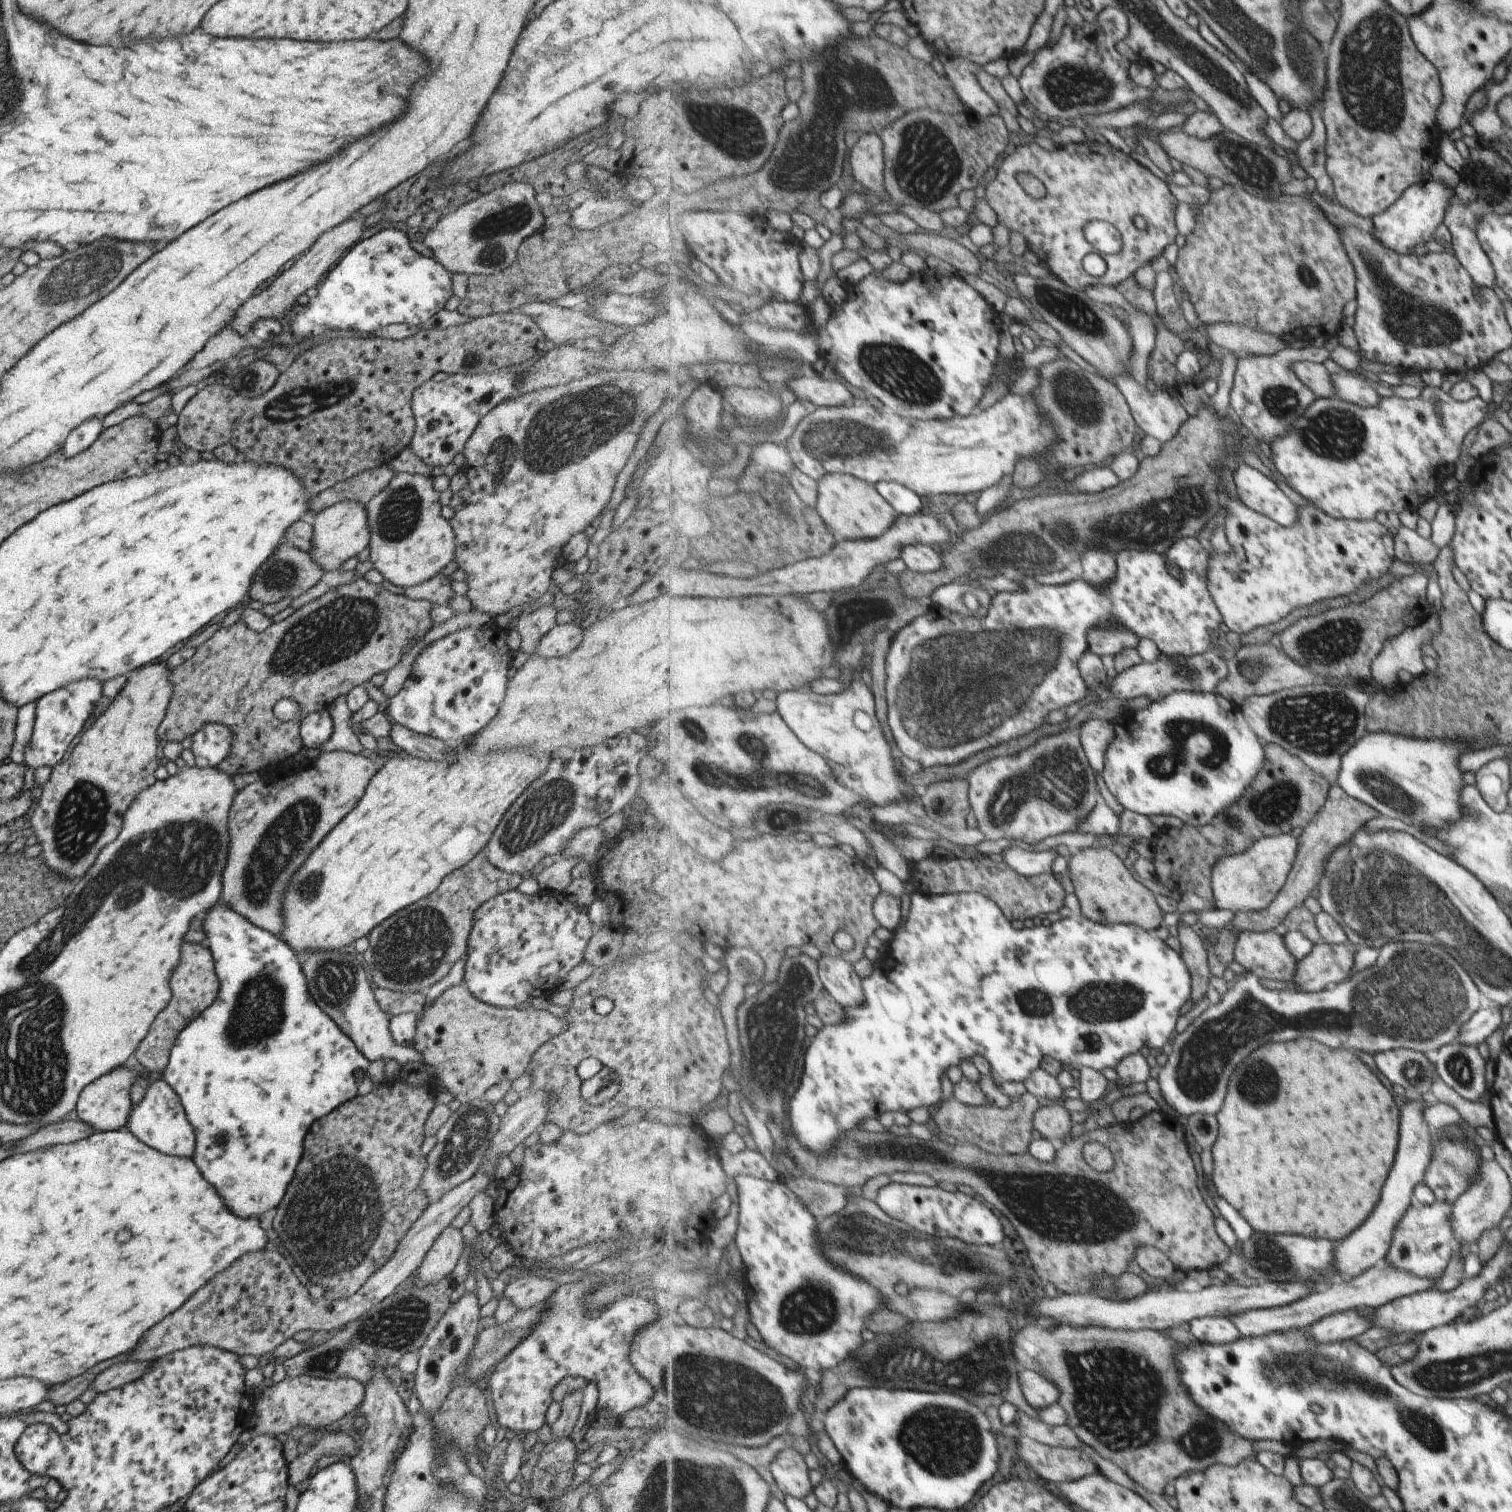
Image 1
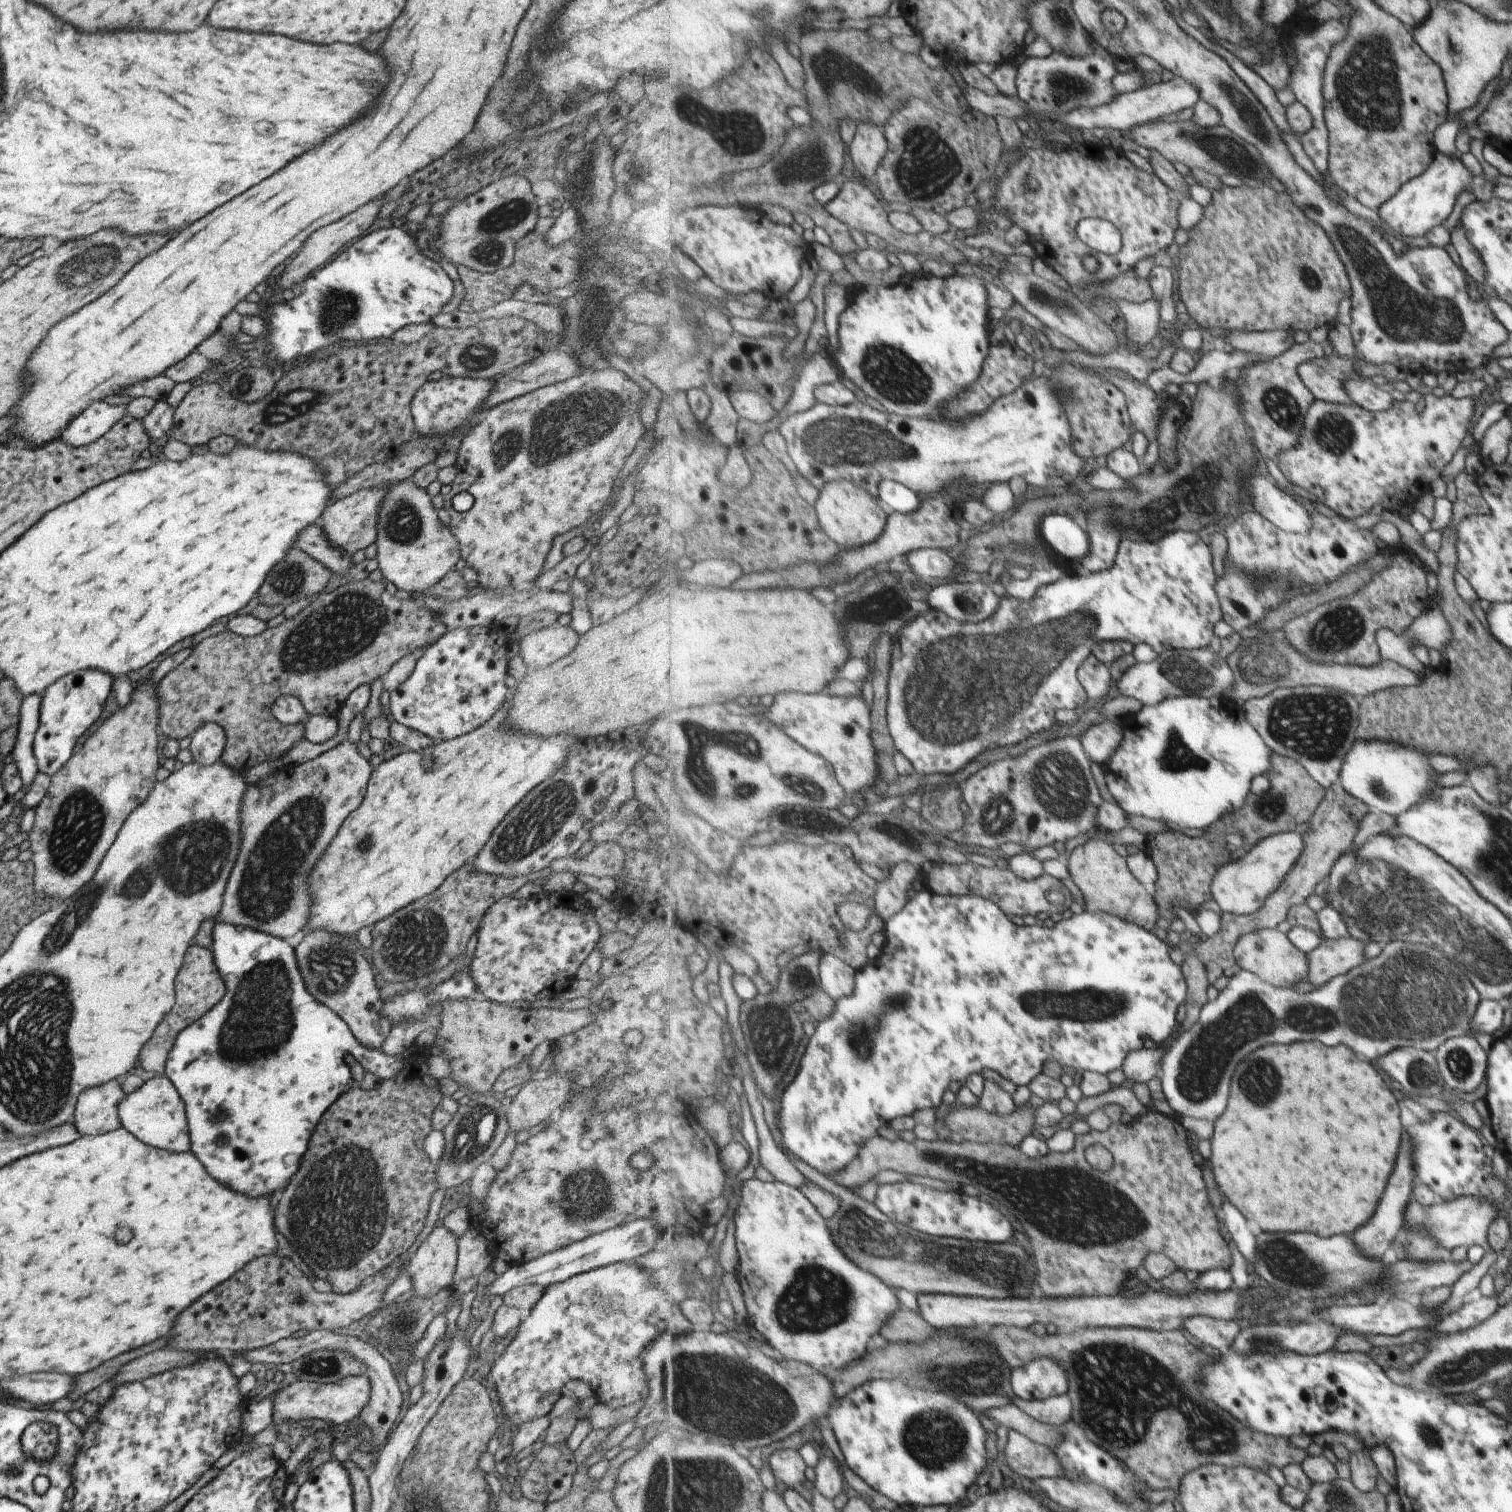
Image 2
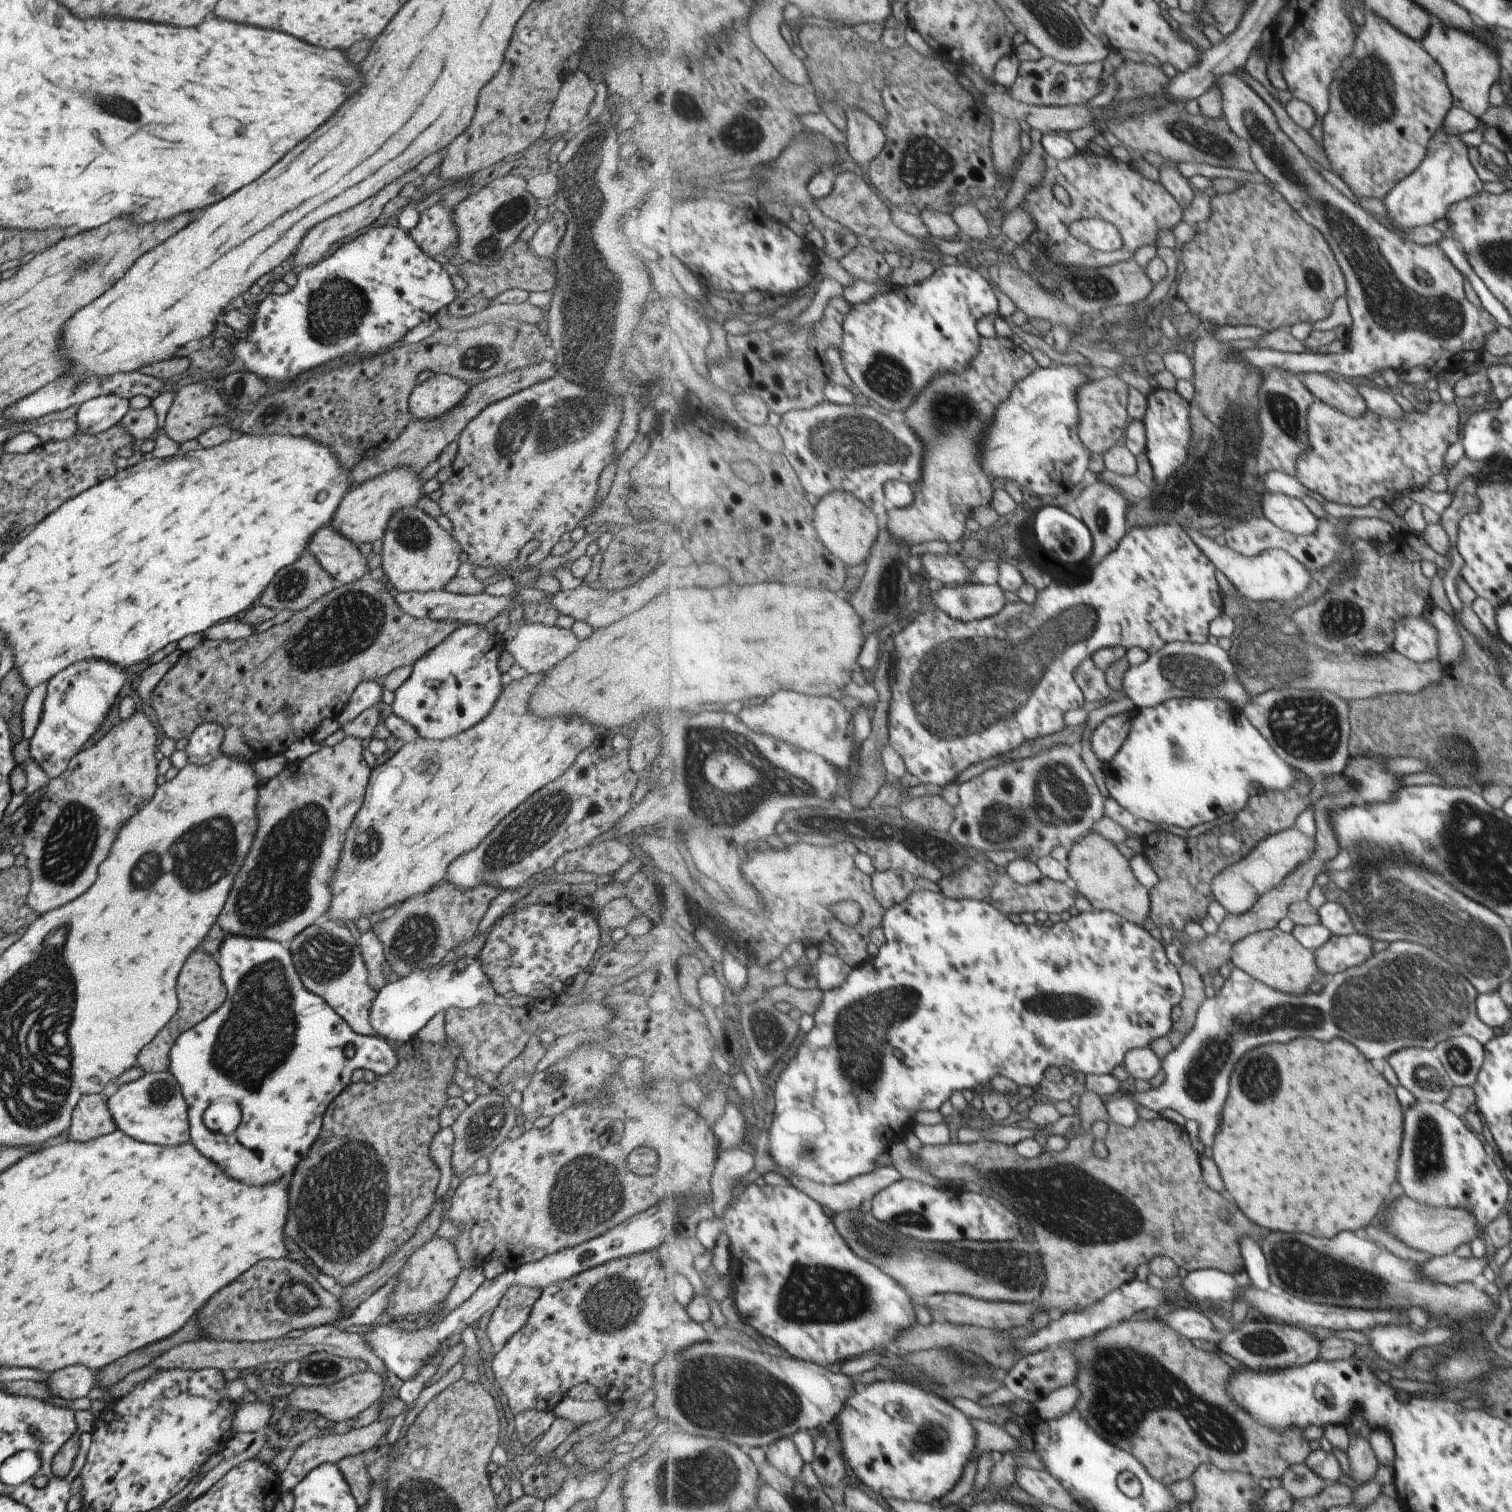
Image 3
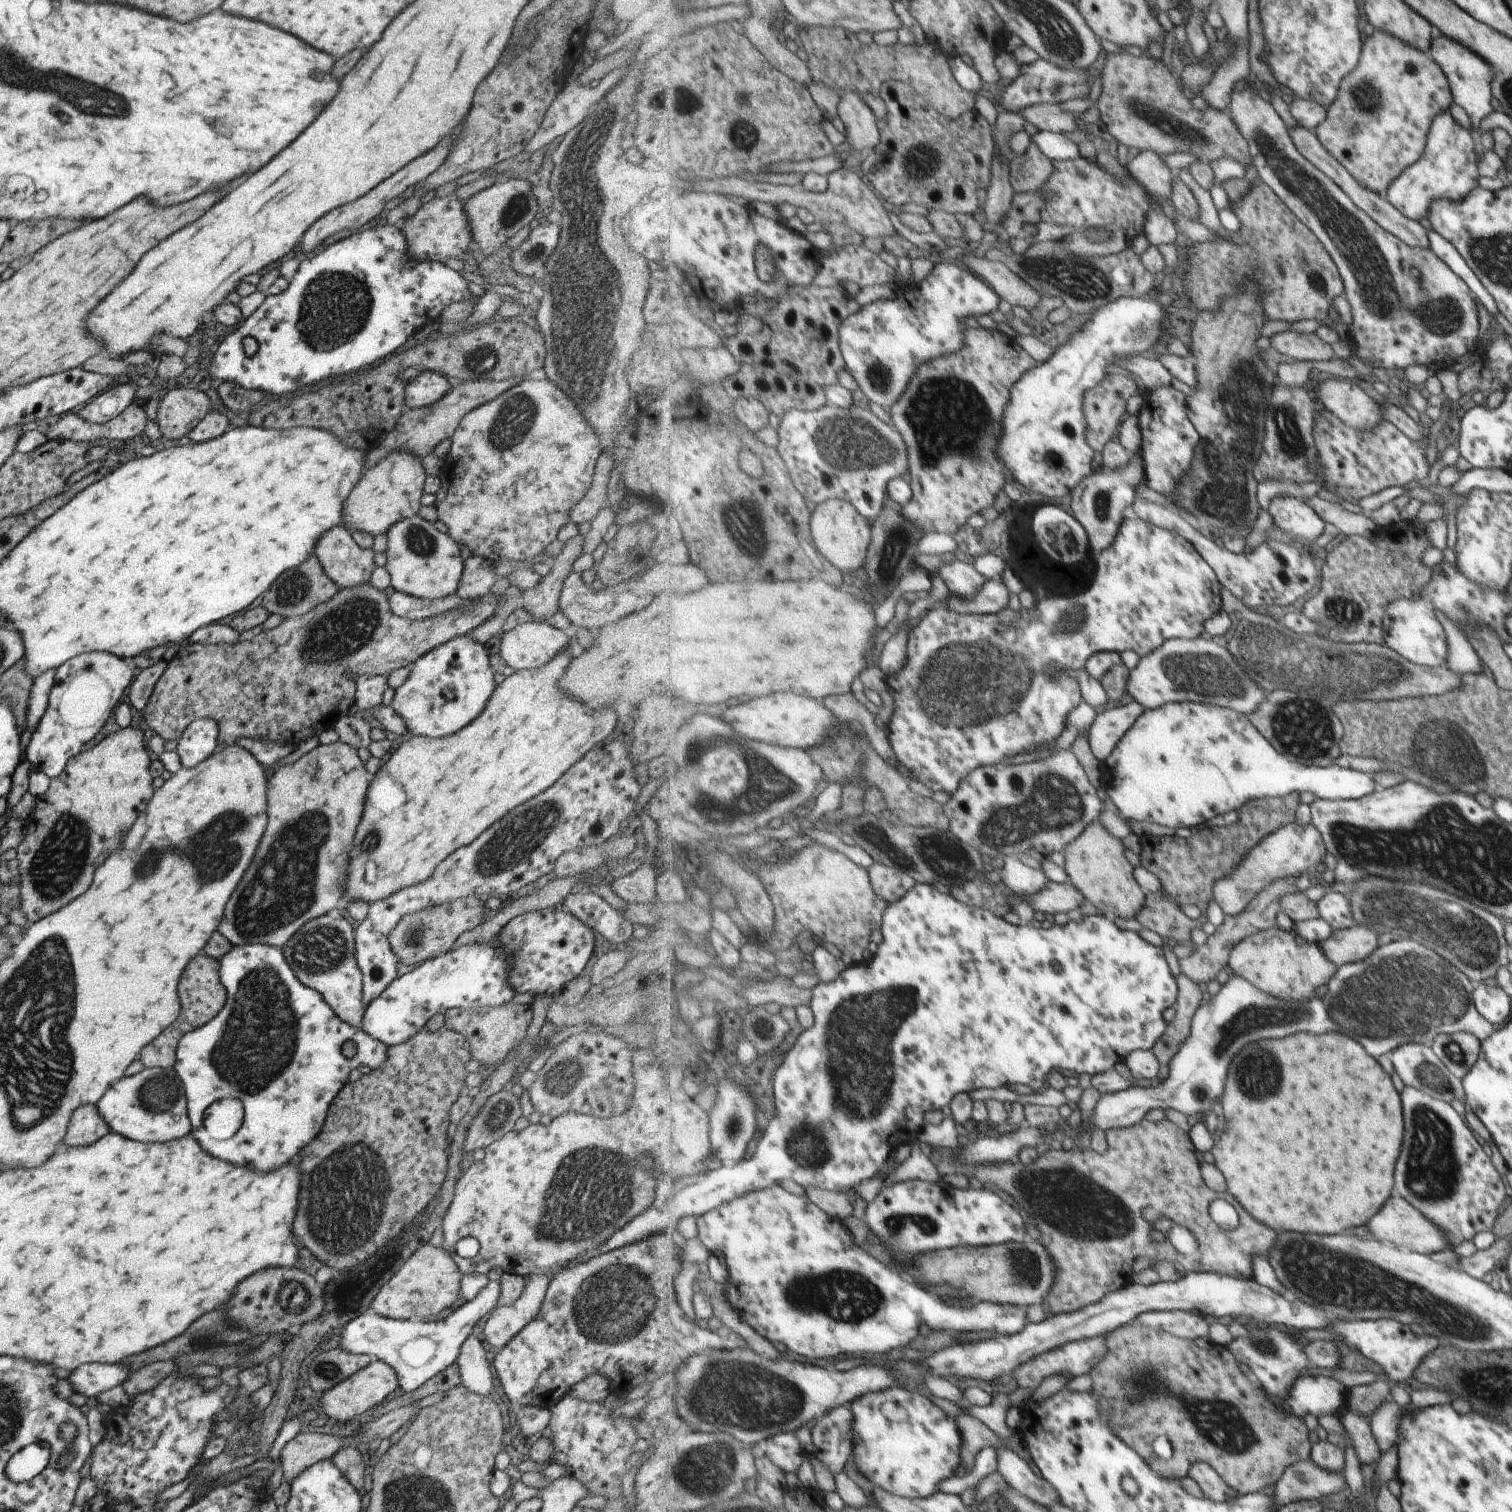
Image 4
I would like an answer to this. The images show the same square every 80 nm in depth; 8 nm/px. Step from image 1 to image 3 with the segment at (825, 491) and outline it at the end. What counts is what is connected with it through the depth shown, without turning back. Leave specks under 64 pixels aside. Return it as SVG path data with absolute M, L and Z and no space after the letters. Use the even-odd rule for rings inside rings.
M834 490L817 505L815 526L826 548L838 556L847 566L852 567L864 562L873 554L874 546L880 536L883 521L870 506L864 504L856 494L848 490Z

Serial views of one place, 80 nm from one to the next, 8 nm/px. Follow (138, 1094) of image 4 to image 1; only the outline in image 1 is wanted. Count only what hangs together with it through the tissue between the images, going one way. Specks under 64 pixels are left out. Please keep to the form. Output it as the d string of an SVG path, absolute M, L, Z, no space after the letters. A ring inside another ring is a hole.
M156 1081L147 1090L143 1100L131 1109L127 1130L154 1150L173 1157L192 1158L195 1151L195 1132L185 1113L180 1097L166 1084Z

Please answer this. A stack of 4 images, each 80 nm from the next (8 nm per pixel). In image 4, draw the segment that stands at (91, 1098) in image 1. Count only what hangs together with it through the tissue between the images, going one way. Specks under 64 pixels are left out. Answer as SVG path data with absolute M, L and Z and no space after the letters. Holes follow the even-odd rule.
M96 1104L80 1106L70 1120L68 1132L64 1136L64 1146L90 1146L110 1133L106 1122L96 1110Z

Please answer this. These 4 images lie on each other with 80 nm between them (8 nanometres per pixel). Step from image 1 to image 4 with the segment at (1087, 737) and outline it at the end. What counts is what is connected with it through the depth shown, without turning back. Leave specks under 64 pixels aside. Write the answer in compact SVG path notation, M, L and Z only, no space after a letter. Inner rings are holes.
M1137 702L1107 711L1101 710L1090 730L1089 742L1095 757L1102 763L1108 760L1122 738L1130 733L1146 712L1146 706Z

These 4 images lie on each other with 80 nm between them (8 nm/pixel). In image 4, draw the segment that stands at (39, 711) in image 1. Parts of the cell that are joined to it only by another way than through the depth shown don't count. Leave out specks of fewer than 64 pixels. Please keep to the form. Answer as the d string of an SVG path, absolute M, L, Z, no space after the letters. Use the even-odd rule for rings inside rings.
M95 651L74 656L56 669L55 684L50 692L47 712L32 734L30 745L26 749L26 759L33 769L46 774L49 779L62 773L70 758L77 756L84 744L88 744L105 726L116 703L130 684L134 675L133 664L110 652Z

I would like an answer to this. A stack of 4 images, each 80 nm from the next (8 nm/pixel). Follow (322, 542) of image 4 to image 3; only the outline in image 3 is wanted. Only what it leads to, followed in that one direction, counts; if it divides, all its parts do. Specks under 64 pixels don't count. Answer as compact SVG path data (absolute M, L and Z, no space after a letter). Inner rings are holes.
M331 525L322 526L308 542L310 551L333 578L337 585L358 582L364 574L370 573L368 561L358 550L358 545L344 538Z

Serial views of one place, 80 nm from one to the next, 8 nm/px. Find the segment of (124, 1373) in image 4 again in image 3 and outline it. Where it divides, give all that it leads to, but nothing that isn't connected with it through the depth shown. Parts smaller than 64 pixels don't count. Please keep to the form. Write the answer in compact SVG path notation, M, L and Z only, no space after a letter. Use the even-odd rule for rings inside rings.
M80 1365L66 1367L49 1374L45 1380L51 1396L66 1398L82 1398L95 1386L97 1371Z

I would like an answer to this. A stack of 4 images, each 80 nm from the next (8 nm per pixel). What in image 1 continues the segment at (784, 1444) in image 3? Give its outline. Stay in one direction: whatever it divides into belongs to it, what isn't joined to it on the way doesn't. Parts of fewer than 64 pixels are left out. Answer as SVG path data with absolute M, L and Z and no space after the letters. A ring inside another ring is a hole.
M794 1449L780 1451L772 1463L771 1470L786 1496L792 1495L804 1499L816 1490L812 1486L806 1458Z

